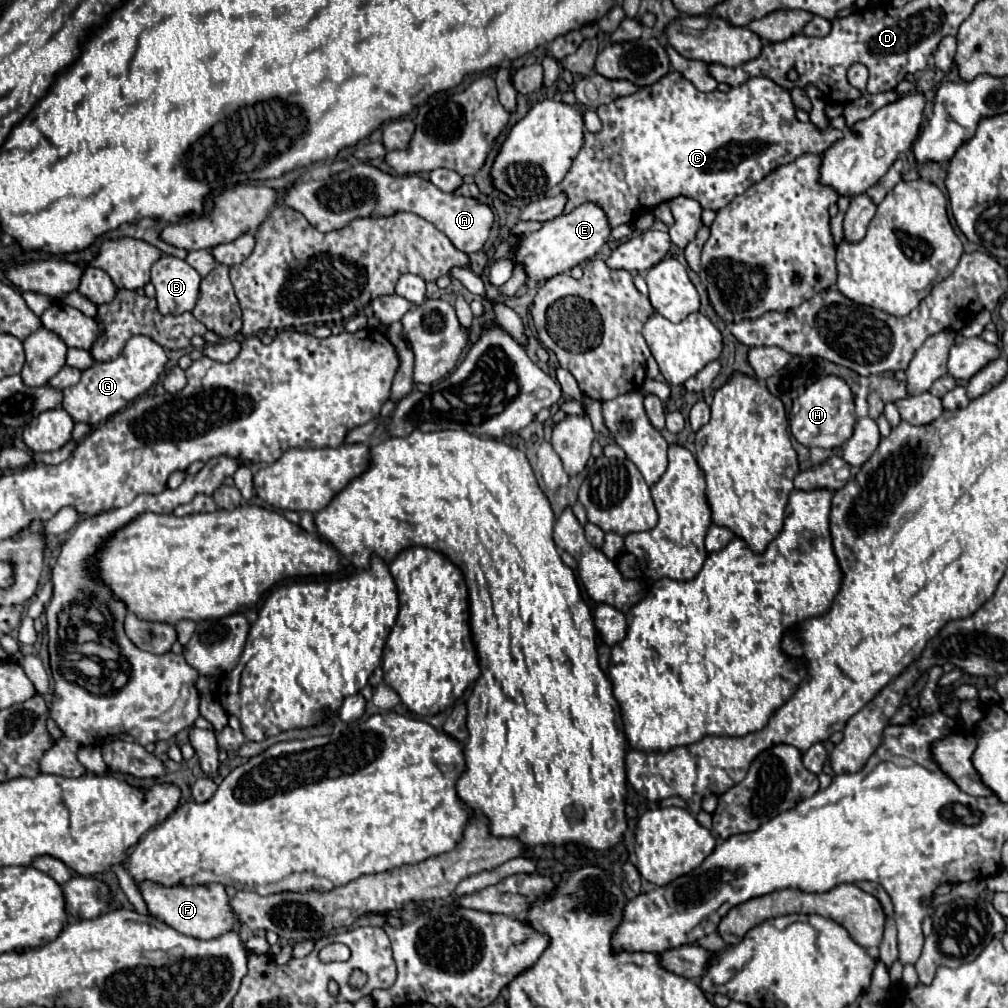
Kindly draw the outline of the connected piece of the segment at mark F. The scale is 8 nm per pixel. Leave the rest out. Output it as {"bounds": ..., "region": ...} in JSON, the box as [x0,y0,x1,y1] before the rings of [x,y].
{"bounds":[140,883,240,939],"region":[[[142,883],[140,893],[154,917],[196,939],[216,939],[228,931],[234,931],[240,921],[230,905],[226,889],[218,883],[208,887],[156,887],[154,883]]]}

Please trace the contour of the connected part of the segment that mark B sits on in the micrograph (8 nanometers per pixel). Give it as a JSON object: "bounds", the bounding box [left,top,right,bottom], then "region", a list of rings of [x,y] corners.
{"bounds":[152,255,202,315],"region":[[[162,255],[152,265],[152,283],[156,287],[158,311],[162,315],[180,315],[192,311],[198,299],[202,277],[184,259]]]}

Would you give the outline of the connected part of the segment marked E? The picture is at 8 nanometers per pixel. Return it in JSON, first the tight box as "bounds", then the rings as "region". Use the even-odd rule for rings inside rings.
{"bounds":[514,203,610,285],"region":[[[584,203],[574,211],[570,211],[568,215],[560,215],[544,223],[540,231],[526,235],[524,241],[518,245],[514,265],[520,265],[524,269],[530,285],[538,285],[540,281],[570,271],[574,265],[592,259],[602,249],[608,237],[610,237],[610,227],[604,211],[600,211],[600,207],[596,207],[594,203]]]}

